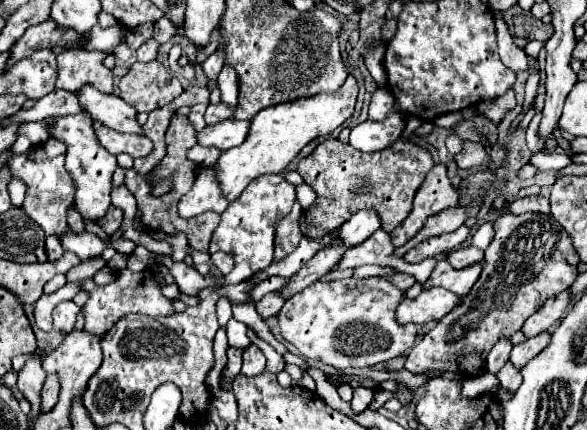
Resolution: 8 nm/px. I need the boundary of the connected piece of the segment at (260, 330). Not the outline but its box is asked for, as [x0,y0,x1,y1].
[232,302,287,355]

